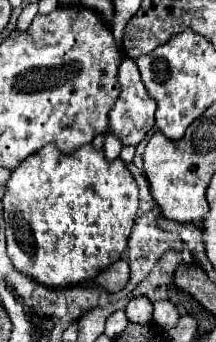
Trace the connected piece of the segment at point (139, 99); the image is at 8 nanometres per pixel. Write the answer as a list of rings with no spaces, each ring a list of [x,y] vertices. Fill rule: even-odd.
[[[127,57],[127,59],[119,65],[117,81],[119,81],[121,93],[119,93],[119,97],[117,97],[115,107],[109,111],[109,131],[107,131],[105,135],[115,135],[123,145],[133,145],[133,147],[137,147],[137,145],[143,141],[143,137],[147,135],[147,131],[155,125],[155,119],[153,119],[155,101],[147,95],[147,91],[145,91],[143,83],[141,83],[141,77],[139,77],[139,71],[137,71],[133,59]]]

